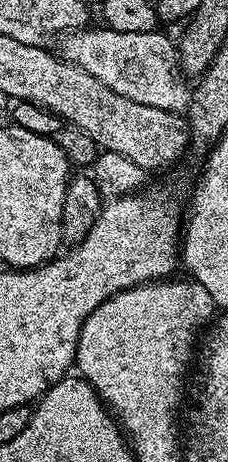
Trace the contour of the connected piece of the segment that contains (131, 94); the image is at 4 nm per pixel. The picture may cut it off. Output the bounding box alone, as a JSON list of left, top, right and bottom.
[67,26,191,114]

